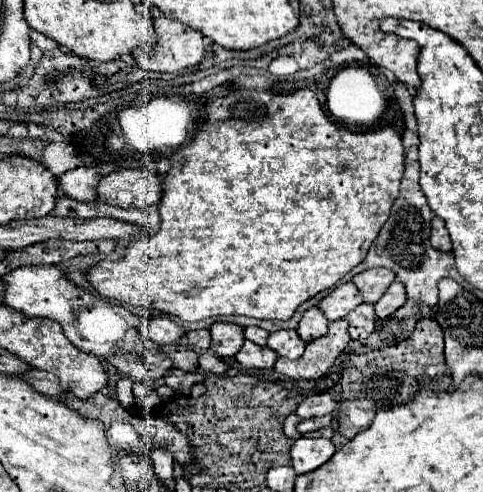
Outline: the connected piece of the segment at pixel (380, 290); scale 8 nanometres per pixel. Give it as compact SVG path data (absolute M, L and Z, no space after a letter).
M368 269L354 275L352 283L358 287L364 303L376 303L394 279L394 273L388 269Z

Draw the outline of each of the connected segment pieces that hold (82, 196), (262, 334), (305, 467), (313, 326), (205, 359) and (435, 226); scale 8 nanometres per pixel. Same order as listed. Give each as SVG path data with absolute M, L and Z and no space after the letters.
M98 163L94 167L76 167L58 177L58 189L62 195L88 203L96 199L96 185L100 179L116 169L114 163Z
M246 327L244 329L244 337L252 343L258 343L258 345L266 345L266 339L268 339L268 331L260 329L260 327Z
M300 437L292 445L292 467L298 475L310 473L326 463L336 453L336 447L330 439L306 439Z
M312 307L302 313L302 319L300 319L296 331L304 343L310 343L310 341L322 337L328 331L328 325L330 325L330 321L318 311L318 307Z
M210 351L198 355L198 365L200 365L200 369L204 369L208 373L224 373L228 369L228 365Z
M440 217L432 219L432 233L430 233L430 243L434 249L450 253L452 251L452 243L450 243L450 235L448 229L444 227L444 221Z

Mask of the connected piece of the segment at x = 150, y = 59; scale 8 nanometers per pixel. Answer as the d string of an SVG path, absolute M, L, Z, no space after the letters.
M152 11L152 21L154 21L154 31L156 31L156 45L136 63L148 71L160 71L160 73L178 73L188 67L198 65L206 57L206 47L204 47L204 35L200 31L194 31L186 27L180 21L164 17L160 11Z

